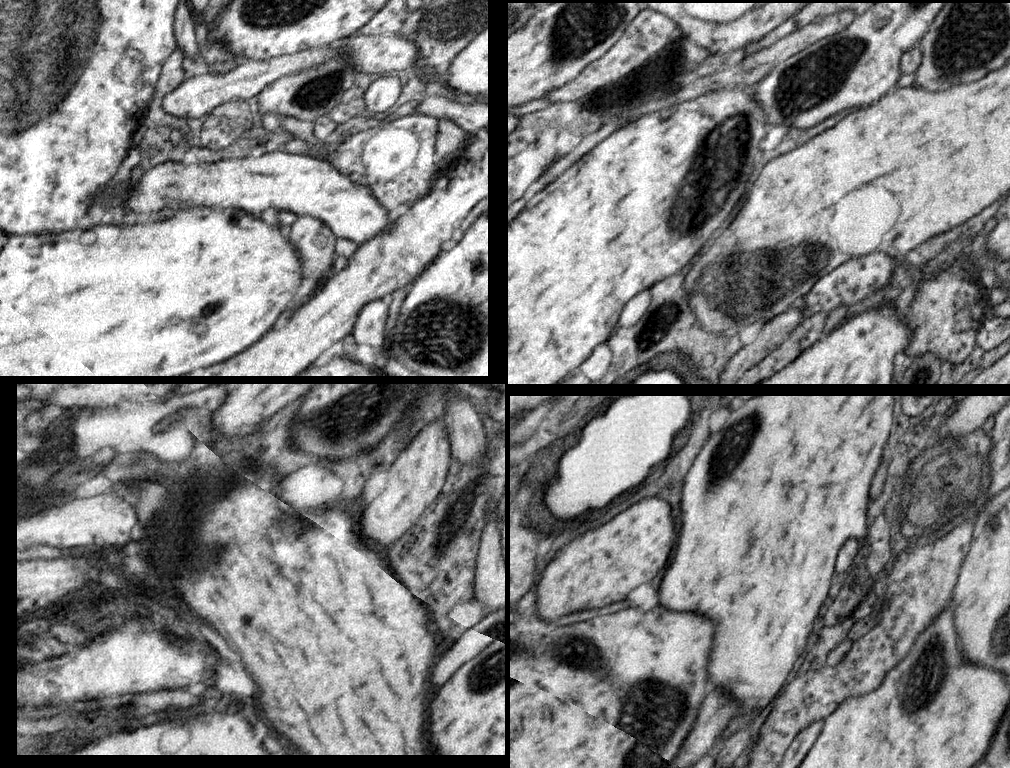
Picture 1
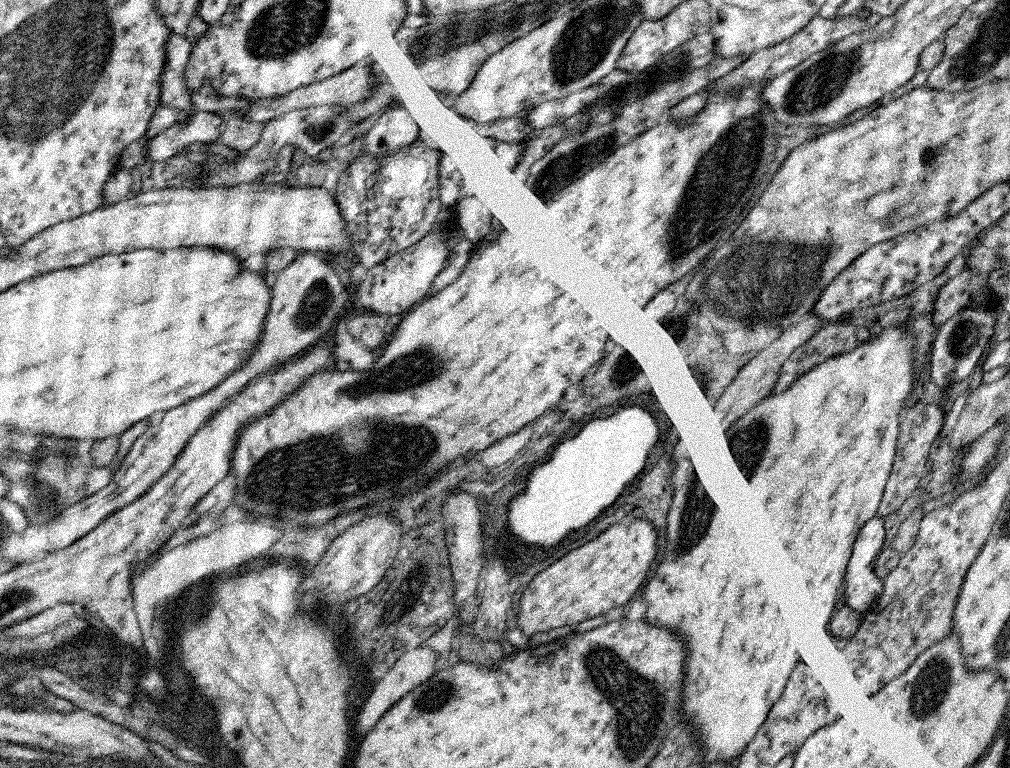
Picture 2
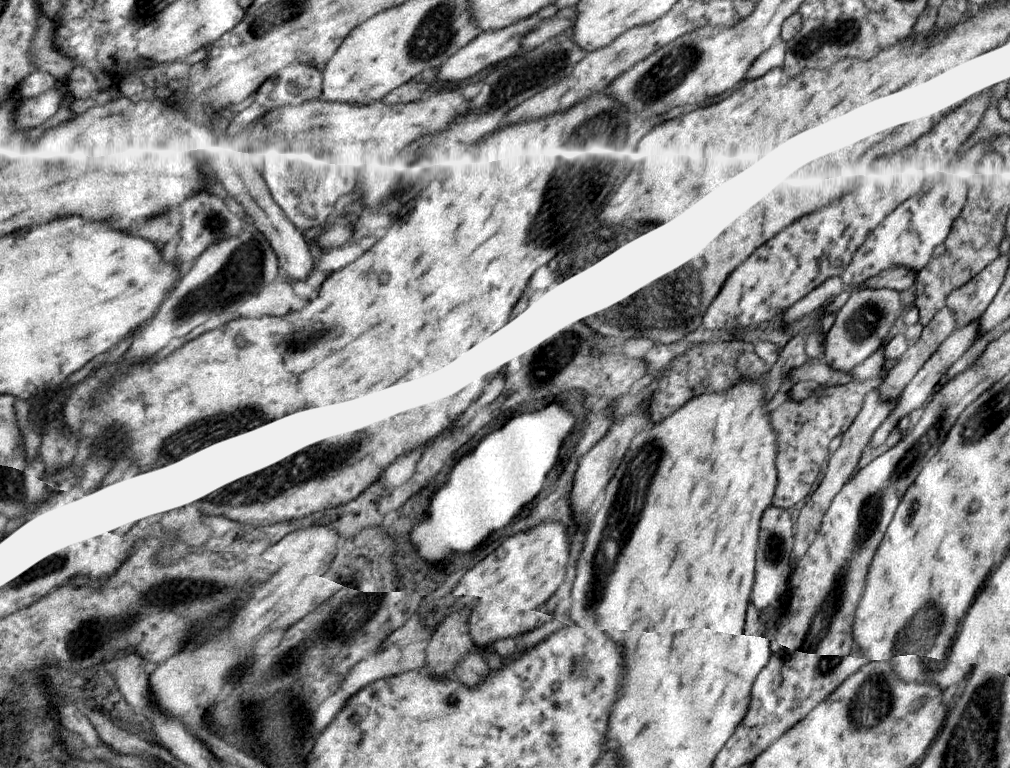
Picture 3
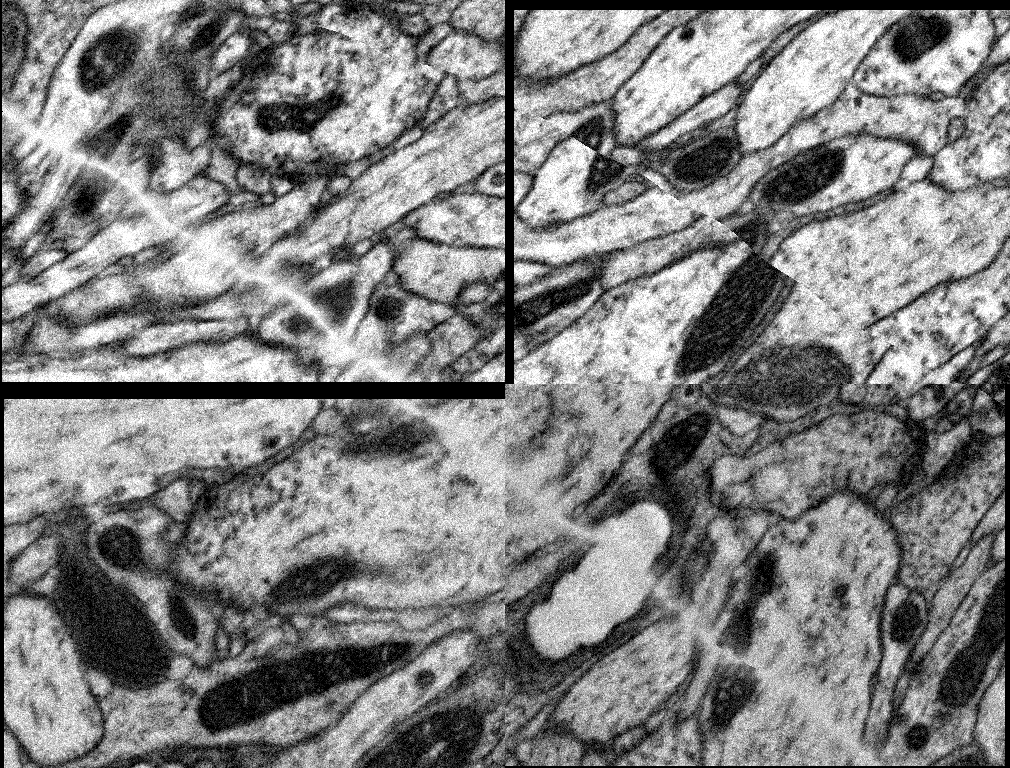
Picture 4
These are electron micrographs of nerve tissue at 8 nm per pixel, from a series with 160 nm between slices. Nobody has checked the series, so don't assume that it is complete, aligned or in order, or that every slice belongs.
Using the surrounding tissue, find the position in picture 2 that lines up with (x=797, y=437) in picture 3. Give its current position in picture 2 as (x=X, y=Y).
(x=897, y=442)

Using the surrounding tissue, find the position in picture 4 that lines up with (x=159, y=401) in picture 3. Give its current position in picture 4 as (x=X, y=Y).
(x=340, y=512)

